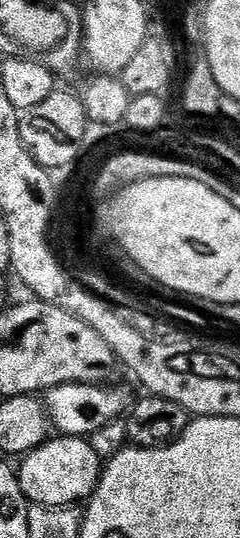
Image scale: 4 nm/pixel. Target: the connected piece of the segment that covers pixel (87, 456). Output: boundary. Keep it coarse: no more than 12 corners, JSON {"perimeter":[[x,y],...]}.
{"perimeter":[[61,434],[16,471],[31,505],[89,501],[104,471],[89,439]]}

